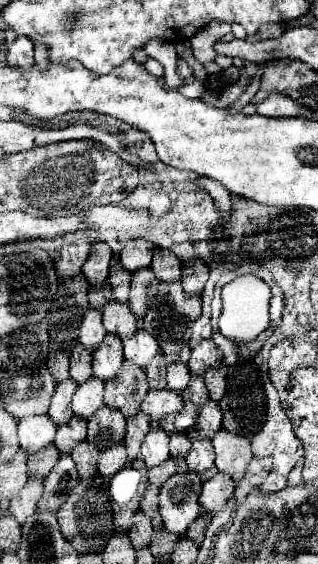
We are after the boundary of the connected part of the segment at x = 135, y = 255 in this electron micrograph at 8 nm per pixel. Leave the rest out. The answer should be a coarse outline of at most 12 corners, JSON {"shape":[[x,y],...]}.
{"shape":[[143,238],[129,240],[119,262],[129,272],[147,268],[155,246]]}

